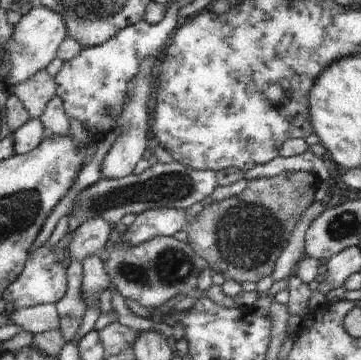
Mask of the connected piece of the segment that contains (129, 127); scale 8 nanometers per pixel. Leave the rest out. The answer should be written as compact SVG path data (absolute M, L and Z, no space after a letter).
M153 57L142 59L137 74L130 81L128 95L120 113L121 122L119 124L119 126L123 126L126 129L121 130L113 147L107 152L107 156L105 156L103 164L101 164L100 179L119 179L120 177L131 175L137 163L147 155L147 148L153 143L148 124L149 112L147 103L153 92L154 60L155 58Z

